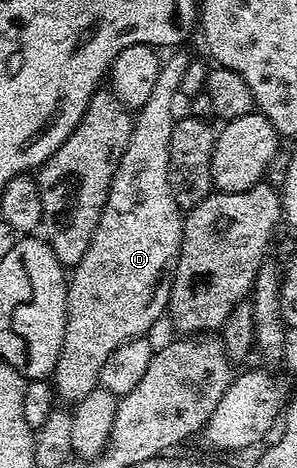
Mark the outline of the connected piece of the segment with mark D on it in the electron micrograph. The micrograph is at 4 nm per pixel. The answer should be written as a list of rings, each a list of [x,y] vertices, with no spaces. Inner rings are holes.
[[[182,50],[167,56],[170,57],[161,61],[158,81],[152,89],[151,97],[142,108],[137,109],[133,117],[134,132],[128,138],[124,158],[120,158],[120,166],[112,178],[96,234],[92,234],[92,242],[88,242],[84,258],[80,258],[68,276],[64,342],[52,373],[52,383],[59,401],[77,402],[99,387],[100,370],[104,370],[108,354],[112,354],[112,350],[124,342],[145,337],[146,331],[161,316],[163,319],[167,315],[170,306],[170,281],[174,265],[178,262],[184,223],[183,209],[179,208],[170,185],[170,143],[176,123],[174,99],[179,99],[179,88],[191,57],[185,56]]]

